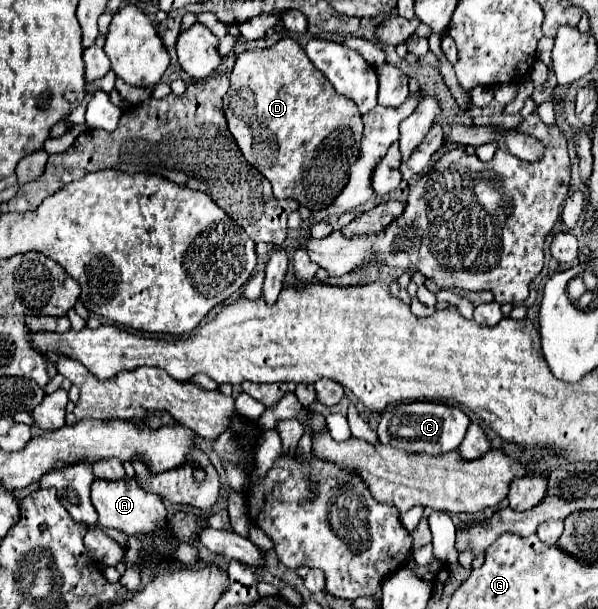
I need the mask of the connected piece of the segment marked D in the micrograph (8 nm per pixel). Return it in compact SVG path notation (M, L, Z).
M284 37L274 47L238 55L230 73L230 89L224 95L224 113L242 155L272 183L276 199L296 199L316 213L328 207L348 183L350 167L356 161L358 143L362 139L364 125L360 111L352 101L330 87L328 79L312 67L304 49L294 39Z

